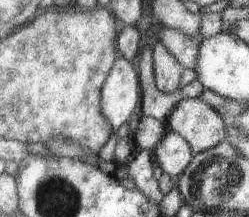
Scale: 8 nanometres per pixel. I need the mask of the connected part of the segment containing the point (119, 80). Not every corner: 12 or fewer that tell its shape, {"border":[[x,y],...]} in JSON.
{"border":[[119,55],[103,85],[101,111],[116,132],[139,109],[137,65]]}

